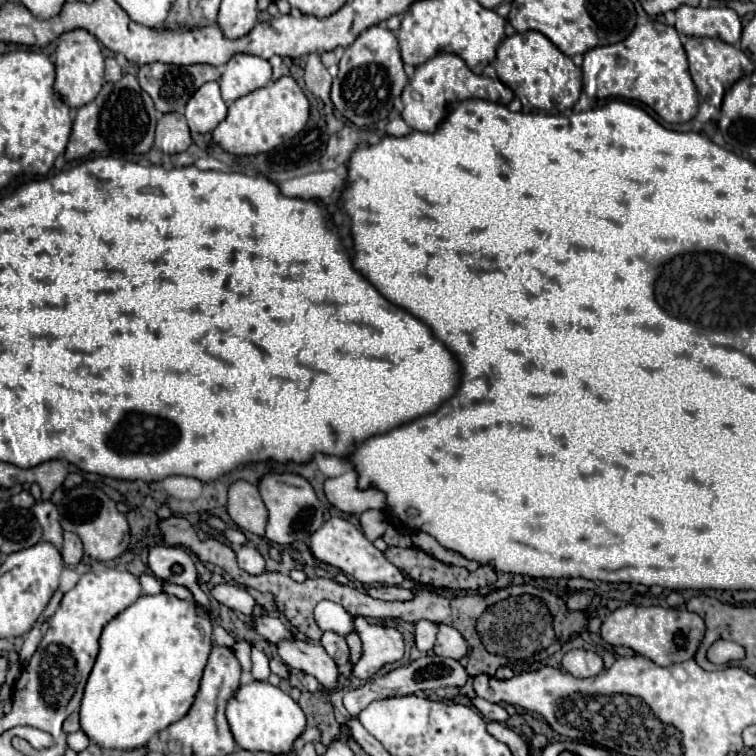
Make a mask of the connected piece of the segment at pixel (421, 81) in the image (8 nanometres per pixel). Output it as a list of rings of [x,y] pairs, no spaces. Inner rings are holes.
[[[442,52],[442,54],[436,54],[434,58],[430,58],[428,62],[416,66],[414,78],[406,84],[406,88],[402,92],[402,102],[404,102],[402,118],[412,130],[432,132],[432,130],[436,130],[436,126],[446,116],[446,106],[450,102],[468,100],[468,98],[482,98],[482,100],[498,102],[498,92],[496,92],[490,78],[474,74],[464,64],[464,60],[460,56]]]

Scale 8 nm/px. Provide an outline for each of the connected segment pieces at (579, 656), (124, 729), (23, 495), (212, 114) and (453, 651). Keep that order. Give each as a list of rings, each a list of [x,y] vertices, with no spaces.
[[[570,650],[562,658],[562,666],[574,678],[592,678],[604,672],[604,660],[596,652]]]
[[[160,592],[160,594],[154,594],[154,596],[144,594],[132,606],[128,606],[124,612],[120,612],[116,618],[112,618],[102,630],[100,652],[98,652],[96,664],[90,672],[88,684],[84,688],[84,698],[82,698],[82,708],[80,708],[80,726],[90,736],[90,740],[94,744],[98,744],[100,748],[106,748],[106,750],[134,750],[134,748],[144,746],[154,734],[162,732],[166,726],[170,726],[170,724],[178,722],[180,718],[184,718],[186,712],[190,710],[192,702],[194,702],[194,696],[196,696],[198,688],[200,688],[200,678],[202,678],[204,666],[208,662],[208,656],[212,652],[212,630],[214,630],[214,624],[208,618],[208,612],[202,606],[198,606],[196,602],[190,602],[190,600],[180,600],[176,596],[168,596],[166,592]]]
[[[22,490],[20,494],[10,496],[10,504],[16,506],[16,508],[30,508],[34,504],[34,498],[32,498],[32,494],[28,490]]]
[[[218,82],[200,86],[186,104],[186,120],[190,132],[212,132],[226,118],[226,102],[220,96]]]
[[[440,624],[438,626],[438,638],[434,644],[434,654],[462,660],[466,656],[466,652],[468,652],[468,646],[466,646],[466,640],[462,638],[462,634],[452,626]]]

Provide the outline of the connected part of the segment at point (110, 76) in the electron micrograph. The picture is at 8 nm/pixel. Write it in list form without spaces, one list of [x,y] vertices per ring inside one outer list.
[[[106,58],[106,80],[116,82],[120,78],[122,78],[122,68],[118,66],[118,62],[114,58]]]

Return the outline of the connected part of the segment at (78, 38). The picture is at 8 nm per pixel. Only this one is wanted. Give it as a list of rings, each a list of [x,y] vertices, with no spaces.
[[[76,28],[76,30],[68,30],[60,34],[58,46],[54,52],[54,64],[56,64],[54,92],[56,96],[62,98],[64,104],[76,110],[92,102],[92,98],[96,98],[96,94],[102,88],[102,80],[104,80],[104,56],[102,56],[98,40],[88,30]]]

